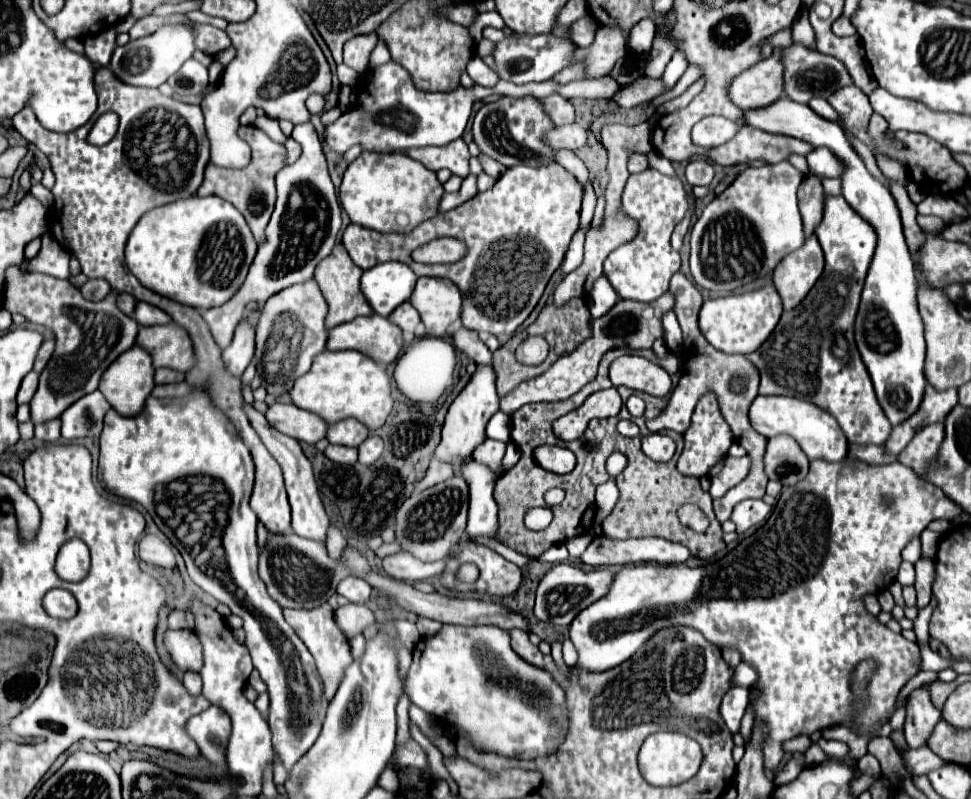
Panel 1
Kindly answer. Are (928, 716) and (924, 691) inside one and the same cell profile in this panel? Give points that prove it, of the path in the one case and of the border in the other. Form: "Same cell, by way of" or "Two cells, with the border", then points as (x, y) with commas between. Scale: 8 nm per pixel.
Same cell, by way of (927, 704)

